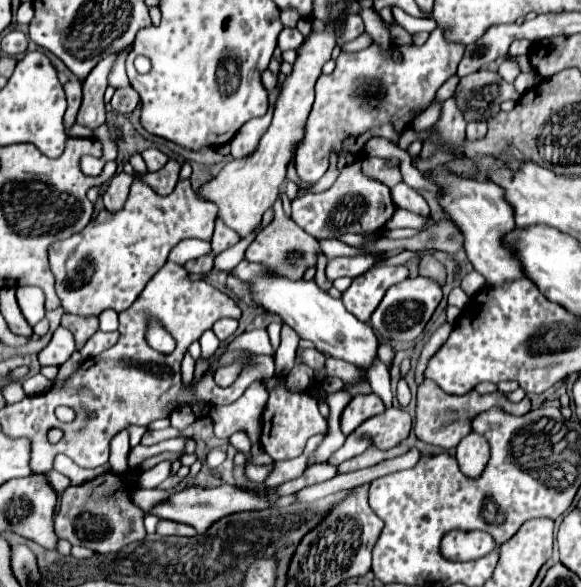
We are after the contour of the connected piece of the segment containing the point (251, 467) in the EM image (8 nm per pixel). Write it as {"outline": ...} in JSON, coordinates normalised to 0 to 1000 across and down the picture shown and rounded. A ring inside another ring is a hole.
{"outline":[[[425,773],[425,790],[422,790],[422,814],[425,814],[429,821],[453,825],[453,821],[460,818],[460,811],[470,804],[470,787],[466,787],[466,790],[453,790],[453,794],[446,794],[446,790],[435,790],[429,780],[432,780],[432,777]]]}

